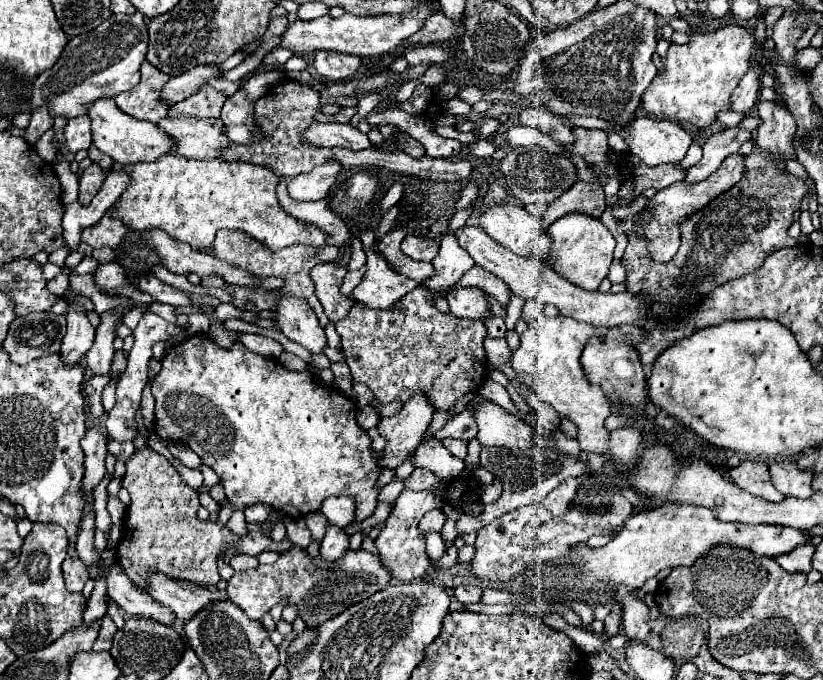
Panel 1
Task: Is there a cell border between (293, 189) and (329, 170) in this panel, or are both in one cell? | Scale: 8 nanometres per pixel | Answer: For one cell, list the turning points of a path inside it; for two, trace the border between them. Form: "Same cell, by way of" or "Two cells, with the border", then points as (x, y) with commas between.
Same cell, by way of (311, 180)

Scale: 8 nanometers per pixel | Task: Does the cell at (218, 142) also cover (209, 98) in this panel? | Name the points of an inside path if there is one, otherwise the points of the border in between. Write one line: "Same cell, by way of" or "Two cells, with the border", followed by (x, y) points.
Two cells, with the border (167, 116), (173, 119), (175, 119), (177, 116), (190, 116), (198, 119), (220, 118)

